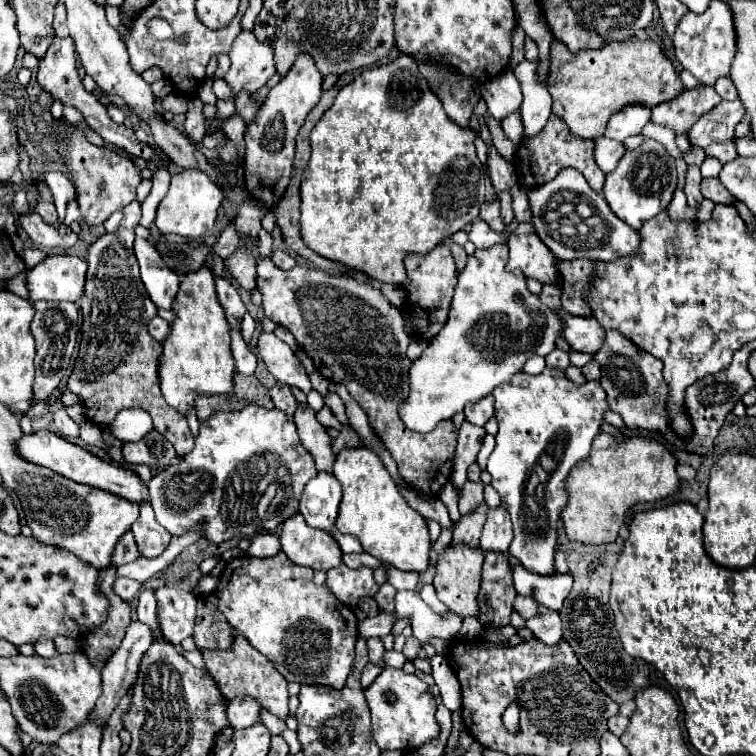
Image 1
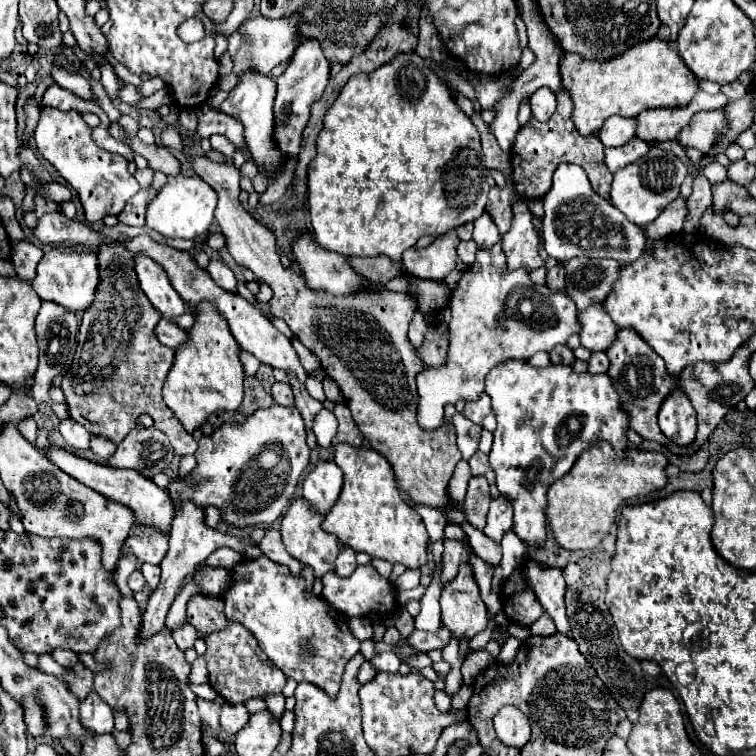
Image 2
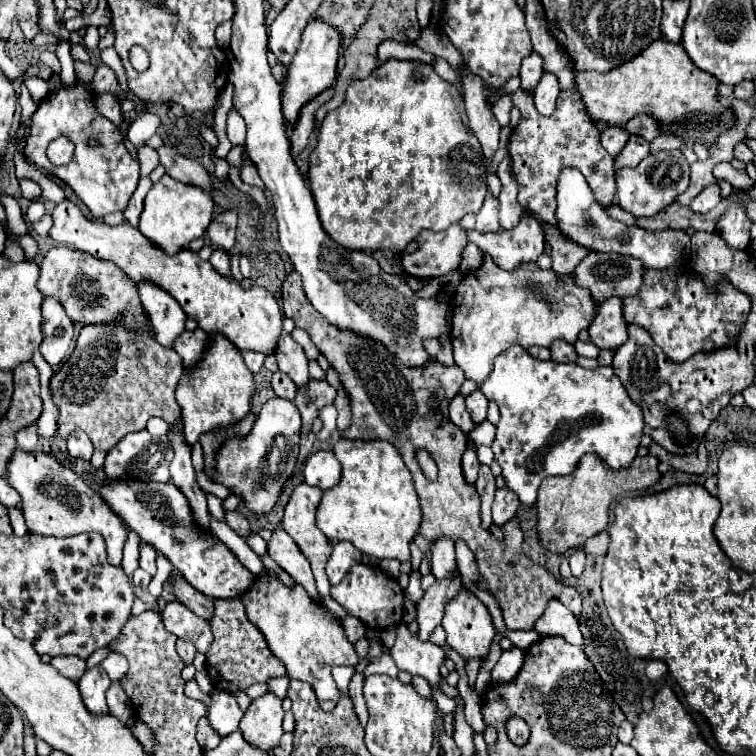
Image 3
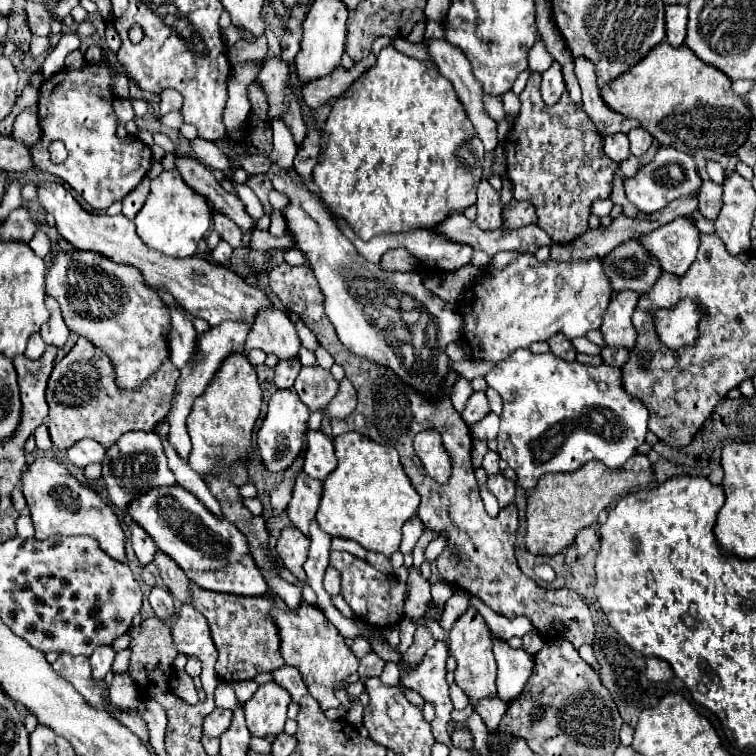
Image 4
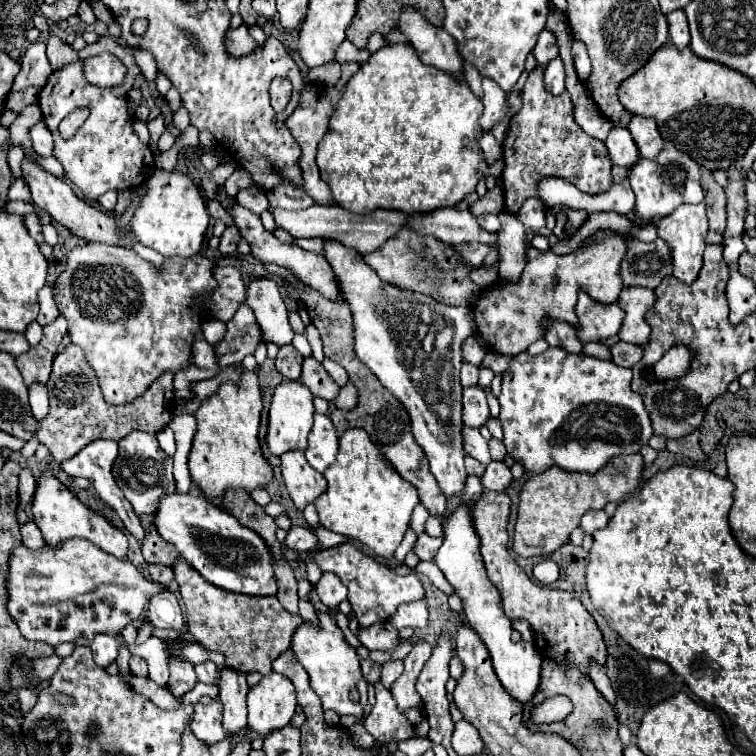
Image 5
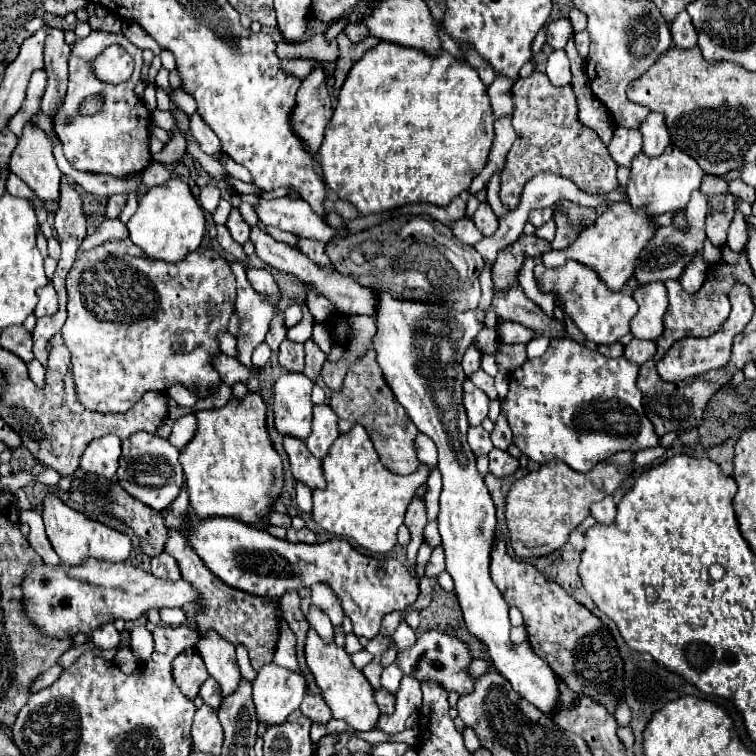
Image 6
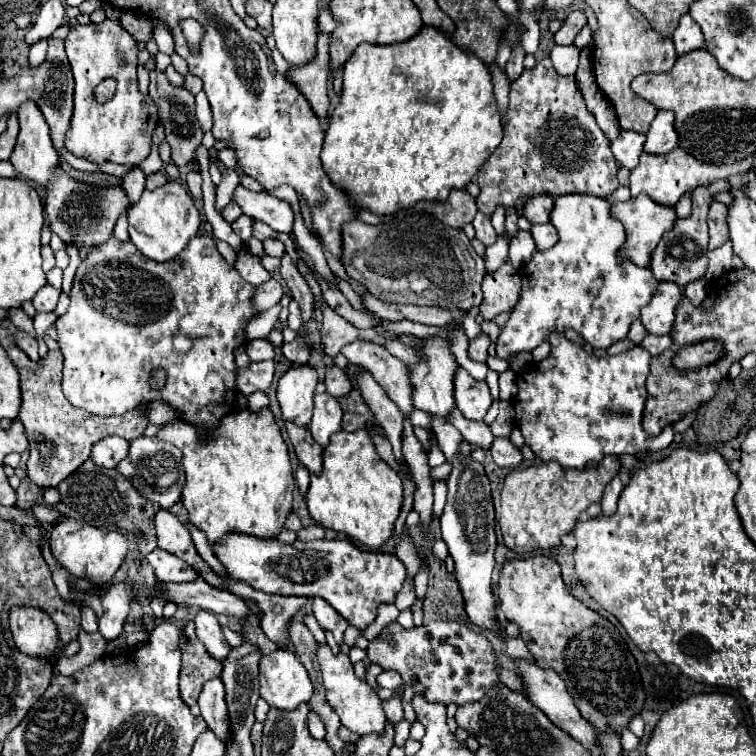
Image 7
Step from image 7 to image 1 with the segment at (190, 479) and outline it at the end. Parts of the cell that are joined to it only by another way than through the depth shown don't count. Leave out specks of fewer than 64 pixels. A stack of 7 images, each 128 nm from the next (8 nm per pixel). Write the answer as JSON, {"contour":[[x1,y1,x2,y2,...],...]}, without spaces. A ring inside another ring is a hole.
{"contour":[[206,264,200,272,192,272,192,276,182,280,172,310,178,318,162,344,160,388,166,402,176,408,180,416,188,416,198,396,232,394,234,358,230,350,230,326,214,290,212,270]]}

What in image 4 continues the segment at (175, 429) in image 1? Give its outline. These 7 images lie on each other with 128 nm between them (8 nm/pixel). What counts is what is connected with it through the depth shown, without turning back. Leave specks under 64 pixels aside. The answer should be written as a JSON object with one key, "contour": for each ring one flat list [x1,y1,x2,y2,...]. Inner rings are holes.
{"contour":[[144,178,128,196,124,196,122,200,122,214,128,219,133,220,136,212,144,206,146,196,149,194,150,180],[80,338,74,348,56,362,48,380,48,430,52,444,66,452,78,440,92,438,110,448,122,434,132,430,154,430,166,418,176,390,180,372,170,360,160,366,156,376,150,376,136,392,120,392,114,382,114,370,104,352,94,348,88,340]]}

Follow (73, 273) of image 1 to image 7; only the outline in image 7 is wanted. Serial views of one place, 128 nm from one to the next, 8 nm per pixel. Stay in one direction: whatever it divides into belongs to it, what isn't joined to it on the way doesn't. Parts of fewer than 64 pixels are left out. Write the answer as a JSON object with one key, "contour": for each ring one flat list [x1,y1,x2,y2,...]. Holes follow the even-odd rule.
{"contour":[[206,234,194,236,188,242,188,248,168,264,156,264,154,260,140,256,132,242,118,242,116,238,92,248,76,270,70,308,56,320,58,344,64,354,64,396,74,406,98,416,124,414,142,402,166,402,180,420,198,428,198,440,200,444,206,444,208,434,218,428,220,420,238,408,238,368,234,352,244,344,244,326,260,316,260,312,252,308,254,290,256,286,240,278,236,268,220,256,214,240],[144,282,154,282,154,288,158,290,148,290],[156,368,164,368,168,374,166,388,162,390,150,390,148,386,148,378]]}

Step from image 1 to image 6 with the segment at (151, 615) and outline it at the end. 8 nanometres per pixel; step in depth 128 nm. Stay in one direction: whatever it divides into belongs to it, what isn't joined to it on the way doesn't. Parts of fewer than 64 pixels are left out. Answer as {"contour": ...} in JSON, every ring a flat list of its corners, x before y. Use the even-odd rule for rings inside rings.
{"contour":[[102,436,100,440,92,440,82,454,80,468,96,476,114,478,122,452,120,444,118,436],[46,468,44,471,42,471,39,475,36,476,37,481,47,486,57,485,60,478,61,477,58,472,52,470,51,468]]}

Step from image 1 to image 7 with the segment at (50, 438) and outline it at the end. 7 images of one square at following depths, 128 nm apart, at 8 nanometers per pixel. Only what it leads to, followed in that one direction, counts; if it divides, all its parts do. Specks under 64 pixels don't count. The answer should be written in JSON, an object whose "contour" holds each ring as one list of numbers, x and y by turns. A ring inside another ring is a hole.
{"contour":[[228,534,224,540,216,542,214,554,224,564,226,572,234,580,244,580,252,588,268,592,268,594,282,594,282,596,306,596,324,598,332,608,336,608,348,624,356,628,366,628,376,618,376,608,382,602,394,602,394,596,400,592,406,580,406,566,394,556,386,552,372,552,362,550,350,540,316,540,316,542,300,542,284,544,280,540,258,540,244,534]]}

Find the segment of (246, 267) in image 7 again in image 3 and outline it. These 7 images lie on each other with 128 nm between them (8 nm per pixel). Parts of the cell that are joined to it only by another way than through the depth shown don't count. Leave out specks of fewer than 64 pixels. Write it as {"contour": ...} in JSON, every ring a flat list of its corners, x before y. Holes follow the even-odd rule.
{"contour":[[288,332,280,334,280,348,274,352,278,366,282,372,286,372,298,386,304,386,308,382,308,358,298,342]]}

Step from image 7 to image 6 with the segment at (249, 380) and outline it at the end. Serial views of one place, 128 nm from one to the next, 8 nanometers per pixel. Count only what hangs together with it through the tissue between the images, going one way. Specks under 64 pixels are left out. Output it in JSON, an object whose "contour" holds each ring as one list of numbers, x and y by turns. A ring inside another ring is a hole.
{"contour":[[220,354,220,356,216,358,216,364,214,364,214,366,216,366,216,370,220,372,222,382,228,384,228,386,232,386,232,384,236,384,236,382,246,384,248,378,250,378,250,374,254,372,252,368,240,364,236,358,230,358,230,356,226,356,226,354]]}

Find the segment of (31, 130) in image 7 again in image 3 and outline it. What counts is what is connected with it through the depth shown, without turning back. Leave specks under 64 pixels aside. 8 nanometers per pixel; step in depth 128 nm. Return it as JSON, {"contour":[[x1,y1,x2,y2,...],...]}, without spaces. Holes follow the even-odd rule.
{"contour":[[68,198,56,204,52,218,54,226,50,230,50,238,58,244,88,252,100,260,114,262,136,282,148,280,160,286,164,292,176,298,184,312,194,318,204,332,224,334,238,350,260,350,264,354,274,352,282,332,282,314,278,300,266,288,252,286,250,290,244,290,234,278,220,276,208,260,200,260,200,256,190,248,184,248,176,256,166,256,132,224,122,222,118,226,108,226,104,222,92,222]]}

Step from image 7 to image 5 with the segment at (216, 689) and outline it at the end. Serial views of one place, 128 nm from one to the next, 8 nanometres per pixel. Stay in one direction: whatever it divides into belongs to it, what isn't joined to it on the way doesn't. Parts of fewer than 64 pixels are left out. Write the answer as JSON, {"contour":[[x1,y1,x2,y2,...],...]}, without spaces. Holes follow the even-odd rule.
{"contour":[[204,662,204,664,196,666,196,674,198,674,200,682,204,682,204,684,216,684,218,668,216,668,214,662]]}

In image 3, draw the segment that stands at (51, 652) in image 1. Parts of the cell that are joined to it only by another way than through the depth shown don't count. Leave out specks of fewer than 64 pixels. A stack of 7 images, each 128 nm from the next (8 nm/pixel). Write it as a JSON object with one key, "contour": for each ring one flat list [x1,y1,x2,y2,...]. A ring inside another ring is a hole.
{"contour":[[56,656,56,658,52,658,50,664,62,676,66,676,66,678,70,678,74,682,78,682,82,678,84,670,86,670,86,662,82,658,78,658,78,656]]}

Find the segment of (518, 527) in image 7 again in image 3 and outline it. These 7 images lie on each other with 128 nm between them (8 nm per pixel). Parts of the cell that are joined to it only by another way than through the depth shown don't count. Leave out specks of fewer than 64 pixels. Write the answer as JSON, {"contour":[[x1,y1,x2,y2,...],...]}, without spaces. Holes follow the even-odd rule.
{"contour":[[586,454,572,474,552,476,540,484,538,500,534,506,538,516,536,530,538,530,540,546,554,554,564,554,566,550,582,546,588,538,606,530,610,504,622,490,648,488,654,482,658,482,658,478,660,478,658,460,654,456,644,456,644,458,636,456,628,468,612,470,604,466,604,462,596,454]]}

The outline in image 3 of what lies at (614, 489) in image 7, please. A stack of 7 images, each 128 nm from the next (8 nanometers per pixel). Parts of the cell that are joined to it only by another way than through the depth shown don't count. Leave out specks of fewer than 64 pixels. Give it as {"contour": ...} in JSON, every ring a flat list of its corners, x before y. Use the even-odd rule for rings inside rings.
{"contour":[[576,548,576,550,570,554,568,562,570,562,570,568,572,568,572,576,574,576,574,578,578,578,578,576,582,574,582,570,584,570,584,560,586,560,586,550,584,550,584,548]]}

